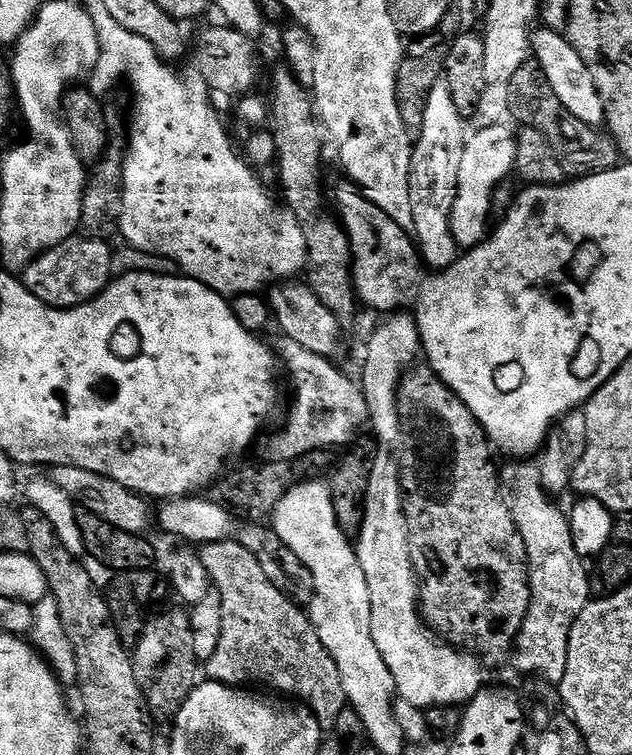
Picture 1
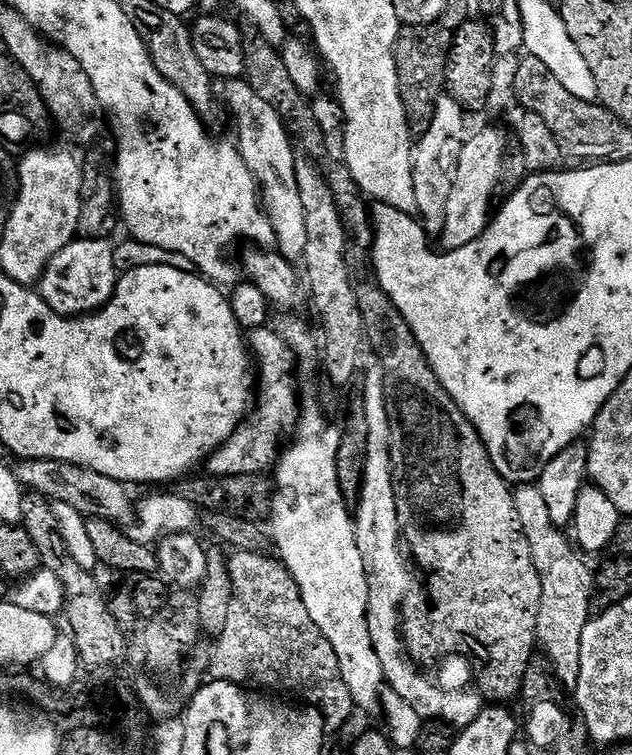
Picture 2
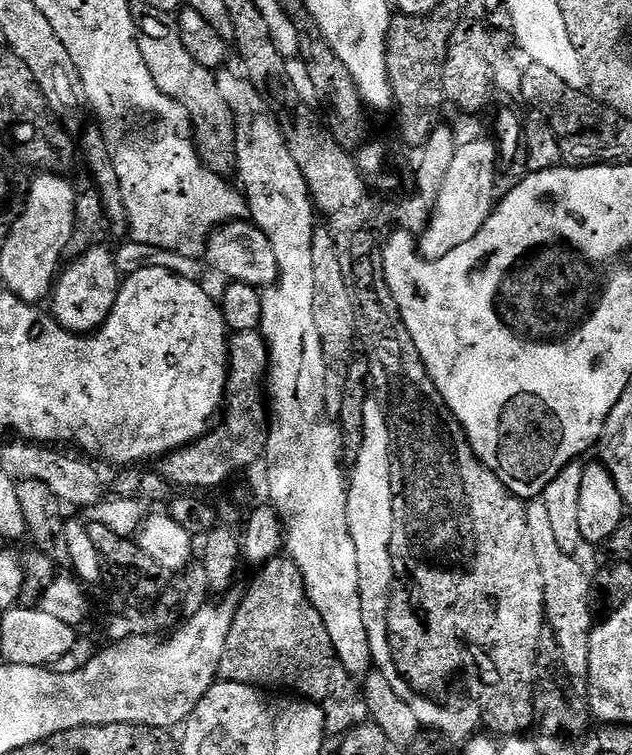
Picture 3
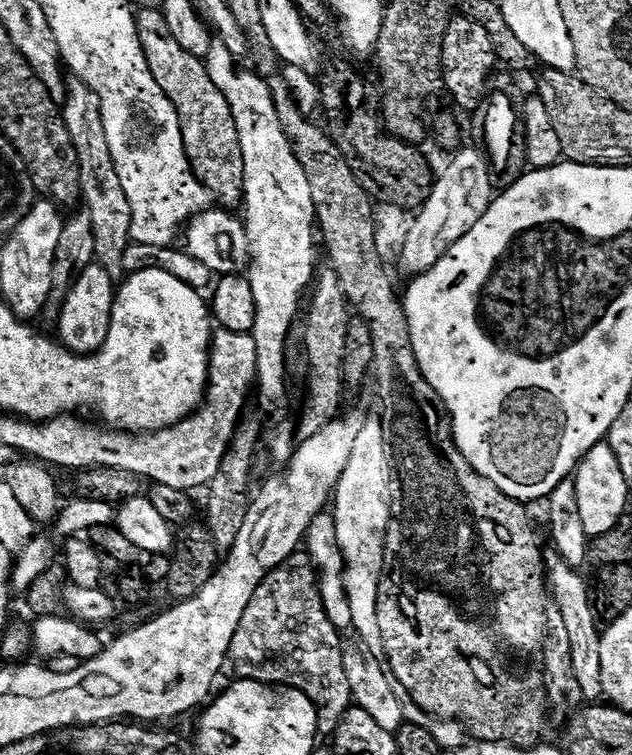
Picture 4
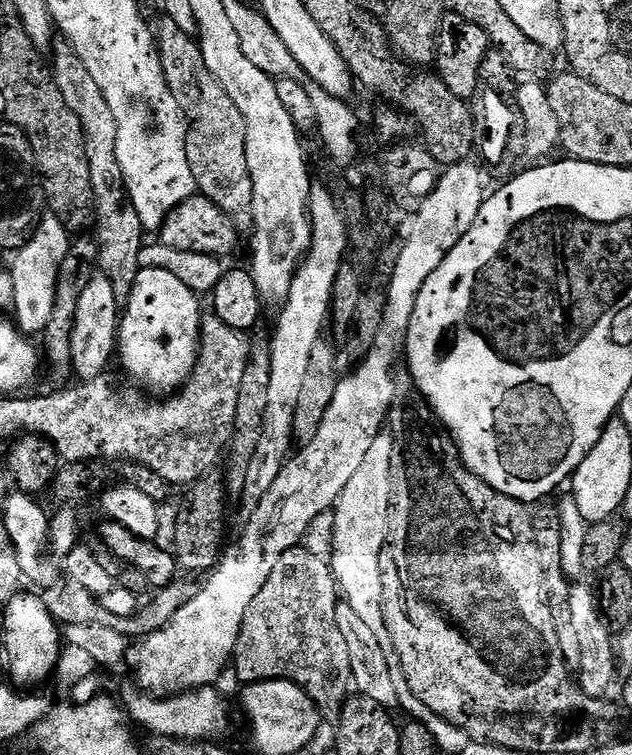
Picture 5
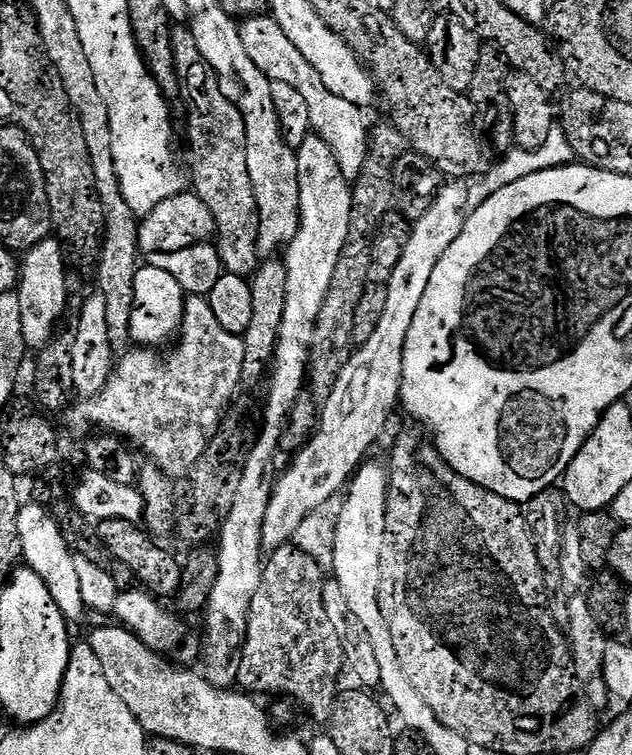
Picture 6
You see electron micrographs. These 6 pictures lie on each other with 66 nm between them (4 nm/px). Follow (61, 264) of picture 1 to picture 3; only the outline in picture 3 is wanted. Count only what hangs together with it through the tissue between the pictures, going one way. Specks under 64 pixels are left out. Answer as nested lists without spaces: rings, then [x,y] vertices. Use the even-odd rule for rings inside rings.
[[[107,247],[91,248],[88,252],[84,252],[80,256],[75,257],[71,261],[72,265],[65,267],[63,271],[57,275],[50,293],[50,301],[52,300],[52,308],[50,307],[50,315],[52,319],[70,330],[73,334],[91,334],[104,324],[106,318],[113,310],[114,302],[117,301],[117,294],[120,291],[122,283],[121,275],[115,266],[113,253],[106,250]]]

